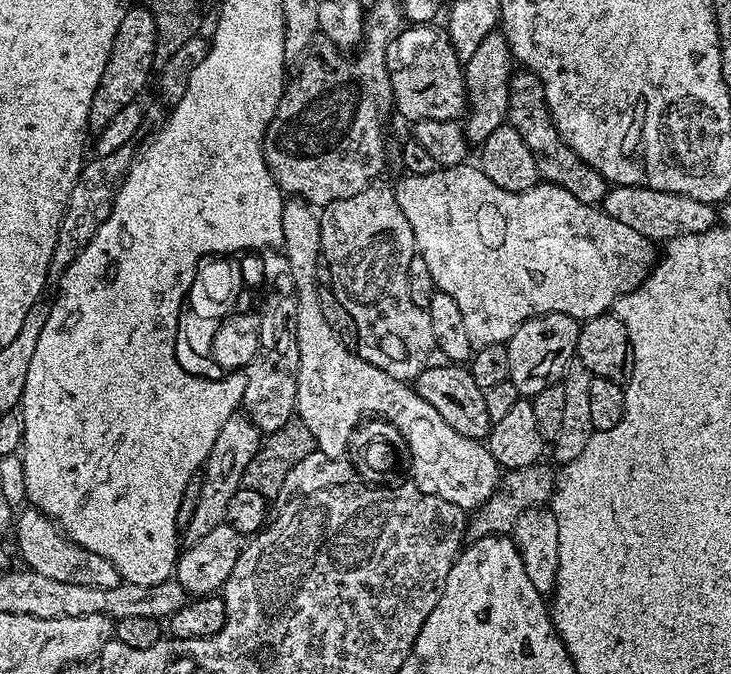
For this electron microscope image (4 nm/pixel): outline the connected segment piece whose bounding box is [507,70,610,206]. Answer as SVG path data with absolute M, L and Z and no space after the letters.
M527 70L513 71L512 81L508 83L510 98L508 99L507 123L522 134L522 142L530 146L534 158L538 162L541 181L557 184L562 190L574 194L578 202L600 206L610 189L610 182L594 166L587 164L562 138L552 121L550 106L547 102L546 90L542 78Z

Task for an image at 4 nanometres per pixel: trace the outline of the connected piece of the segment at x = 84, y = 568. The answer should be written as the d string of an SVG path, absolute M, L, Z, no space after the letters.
M28 506L23 509L24 513L19 513L18 519L14 524L14 537L16 536L16 544L20 547L20 556L25 560L27 567L38 574L46 574L47 578L54 578L55 581L73 583L79 586L92 587L116 587L121 584L120 572L112 564L111 560L102 558L102 554L94 554L94 550L86 550L78 542L74 542L70 537L64 535L60 530L60 525L53 520L51 516L47 516L45 512L41 512L35 506Z

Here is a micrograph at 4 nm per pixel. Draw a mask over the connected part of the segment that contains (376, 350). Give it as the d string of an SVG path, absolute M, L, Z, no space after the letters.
M373 182L366 190L354 194L354 198L335 200L319 213L321 246L323 257L329 260L335 287L350 305L356 323L355 351L363 360L378 366L378 370L390 374L394 379L412 382L429 367L433 359L432 352L434 356L436 348L434 326L427 311L414 306L410 298L408 267L418 252L416 235L406 214L402 214L402 206L398 206L395 187L391 183L380 183Z

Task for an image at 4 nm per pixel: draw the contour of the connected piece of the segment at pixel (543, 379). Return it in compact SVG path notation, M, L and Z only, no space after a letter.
M548 312L544 316L532 316L507 340L510 354L510 380L521 397L531 398L546 386L561 383L569 364L577 359L576 347L581 321L561 312Z

